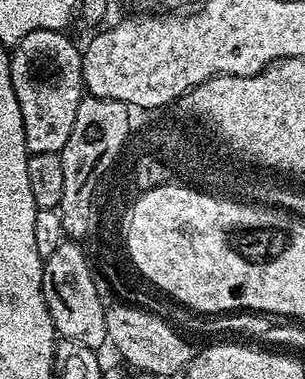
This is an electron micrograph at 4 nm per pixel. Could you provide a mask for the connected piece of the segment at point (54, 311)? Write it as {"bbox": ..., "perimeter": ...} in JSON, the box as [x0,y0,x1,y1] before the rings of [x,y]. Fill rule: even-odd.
{"bbox":[42,239,108,351],"perimeter":[[[65,239],[58,247],[58,251],[54,251],[54,255],[44,258],[42,295],[50,319],[54,323],[57,334],[63,340],[82,343],[82,347],[100,351],[108,345],[106,315],[104,314],[106,301],[104,297],[99,297],[96,289],[93,289],[90,272],[85,268],[88,261],[83,244],[72,239]]]}

